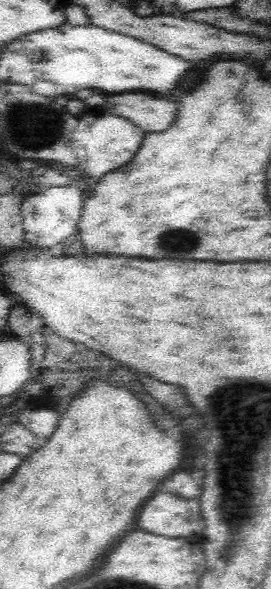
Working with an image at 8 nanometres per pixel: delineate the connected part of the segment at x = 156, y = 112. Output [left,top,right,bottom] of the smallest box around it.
[106,94,176,132]

